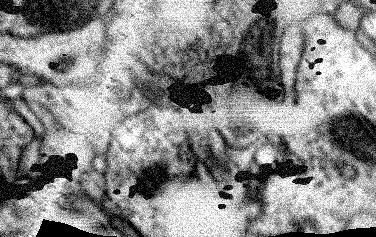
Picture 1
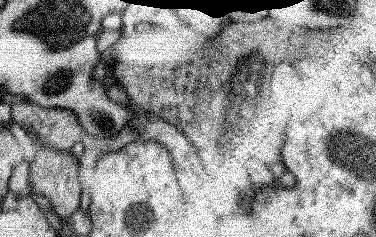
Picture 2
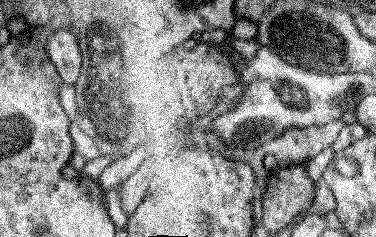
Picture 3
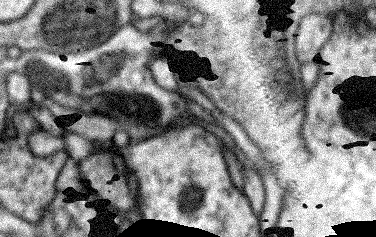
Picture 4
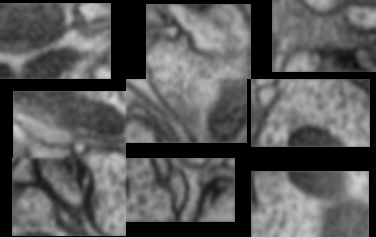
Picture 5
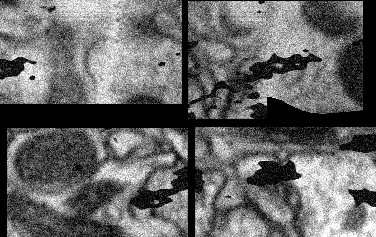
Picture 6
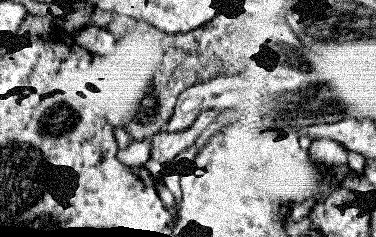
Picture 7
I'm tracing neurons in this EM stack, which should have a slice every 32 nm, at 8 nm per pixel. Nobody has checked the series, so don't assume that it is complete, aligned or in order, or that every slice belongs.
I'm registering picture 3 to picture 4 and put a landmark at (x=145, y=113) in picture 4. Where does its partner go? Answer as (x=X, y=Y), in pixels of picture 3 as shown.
(x=244, y=136)

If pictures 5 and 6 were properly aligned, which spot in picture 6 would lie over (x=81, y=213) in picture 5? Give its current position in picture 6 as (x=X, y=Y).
(x=291, y=231)

